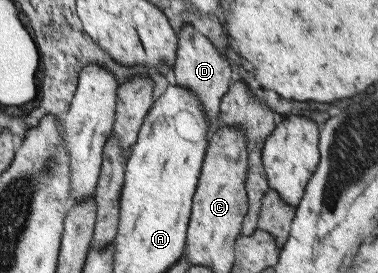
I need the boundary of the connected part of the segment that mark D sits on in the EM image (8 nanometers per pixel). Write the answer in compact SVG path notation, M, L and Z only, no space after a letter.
M186 24L178 31L180 32L179 47L177 48L176 63L173 64L175 85L186 88L197 95L204 108L205 116L208 117L208 123L214 131L217 129L217 117L221 114L223 96L228 92L231 66L225 56L221 56L221 54L217 54L217 50L213 50L213 46L211 46L211 42L207 42L207 38L203 40L203 34L199 34L199 30L197 38L195 38L193 25Z

